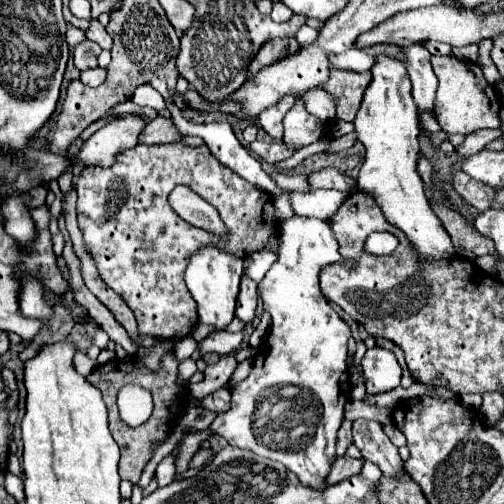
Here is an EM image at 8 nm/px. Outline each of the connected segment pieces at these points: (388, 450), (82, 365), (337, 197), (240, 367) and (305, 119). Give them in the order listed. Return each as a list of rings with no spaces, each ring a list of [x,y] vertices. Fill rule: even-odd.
[[[357,419],[353,423],[353,445],[363,453],[363,459],[373,461],[383,475],[397,475],[403,471],[397,447],[385,435],[379,421]]]
[[[79,351],[73,359],[73,365],[75,365],[75,369],[79,374],[87,376],[93,371],[93,369],[96,369],[98,363],[91,360],[86,353]]]
[[[315,189],[311,193],[297,193],[291,195],[293,211],[297,215],[309,215],[319,219],[329,219],[337,205],[341,205],[341,199],[345,199],[345,193],[335,189]]]
[[[246,359],[239,363],[230,378],[231,384],[238,384],[239,382],[246,379],[249,373],[251,372],[251,369],[252,369],[251,359]]]
[[[301,99],[295,101],[293,109],[285,115],[283,123],[285,123],[283,141],[289,147],[303,147],[303,145],[315,143],[315,141],[323,139],[331,129],[331,123],[329,121],[323,123],[319,117],[311,115],[305,109],[305,103]]]

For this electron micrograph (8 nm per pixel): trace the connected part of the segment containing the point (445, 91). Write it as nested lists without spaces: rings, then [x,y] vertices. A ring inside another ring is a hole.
[[[453,55],[443,57],[431,57],[433,71],[439,79],[437,87],[437,99],[435,99],[435,119],[439,121],[441,129],[445,133],[461,133],[469,135],[477,129],[497,129],[499,127],[499,109],[501,109],[501,97],[497,89],[493,89],[487,79],[483,77],[483,71],[473,61],[463,61]]]

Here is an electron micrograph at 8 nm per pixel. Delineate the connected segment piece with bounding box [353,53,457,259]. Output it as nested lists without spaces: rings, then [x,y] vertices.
[[[377,55],[375,65],[371,67],[371,83],[365,91],[363,103],[357,111],[353,121],[357,139],[365,145],[367,155],[361,165],[357,177],[357,189],[365,193],[373,193],[377,203],[387,217],[387,221],[407,233],[409,241],[415,245],[417,255],[421,259],[441,259],[457,255],[451,243],[449,233],[443,229],[439,217],[433,213],[425,189],[423,179],[417,173],[417,159],[419,159],[419,121],[417,121],[417,107],[411,97],[411,79],[407,75],[407,67],[403,61]]]

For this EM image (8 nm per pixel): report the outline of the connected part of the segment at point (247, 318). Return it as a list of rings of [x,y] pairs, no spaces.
[[[249,277],[241,279],[241,293],[237,297],[237,317],[243,323],[251,323],[257,309],[257,283]]]

